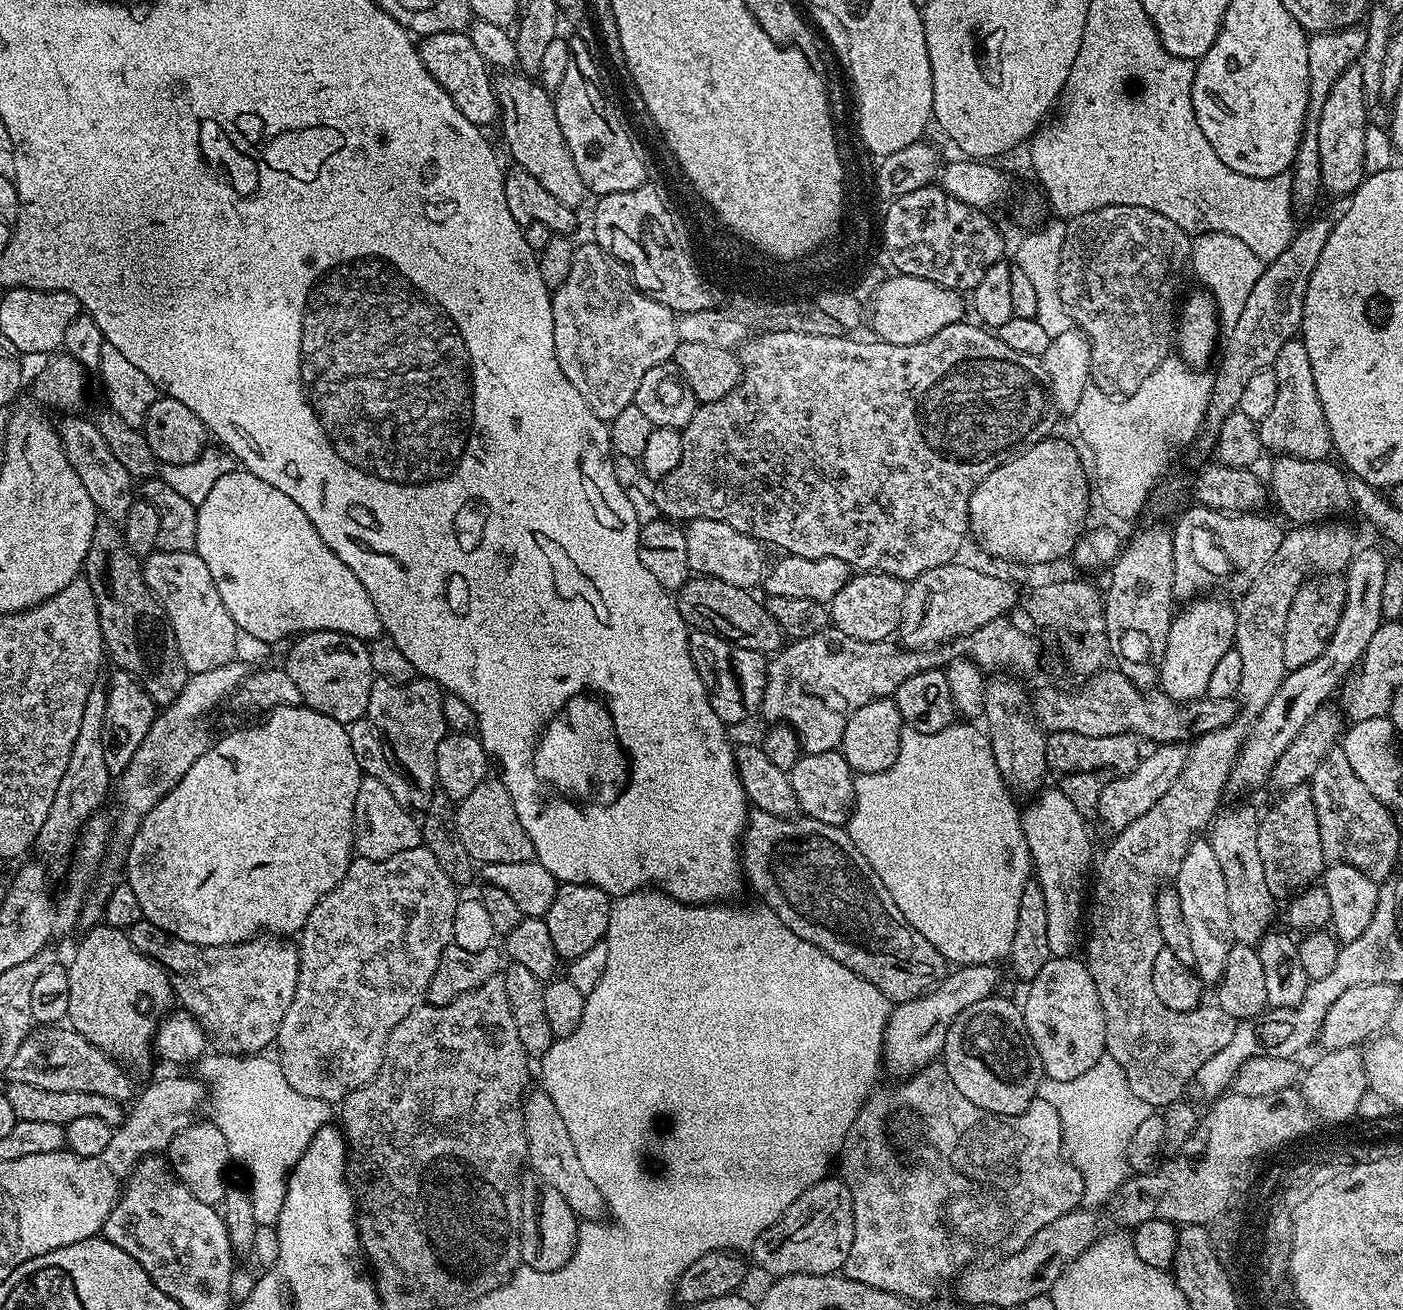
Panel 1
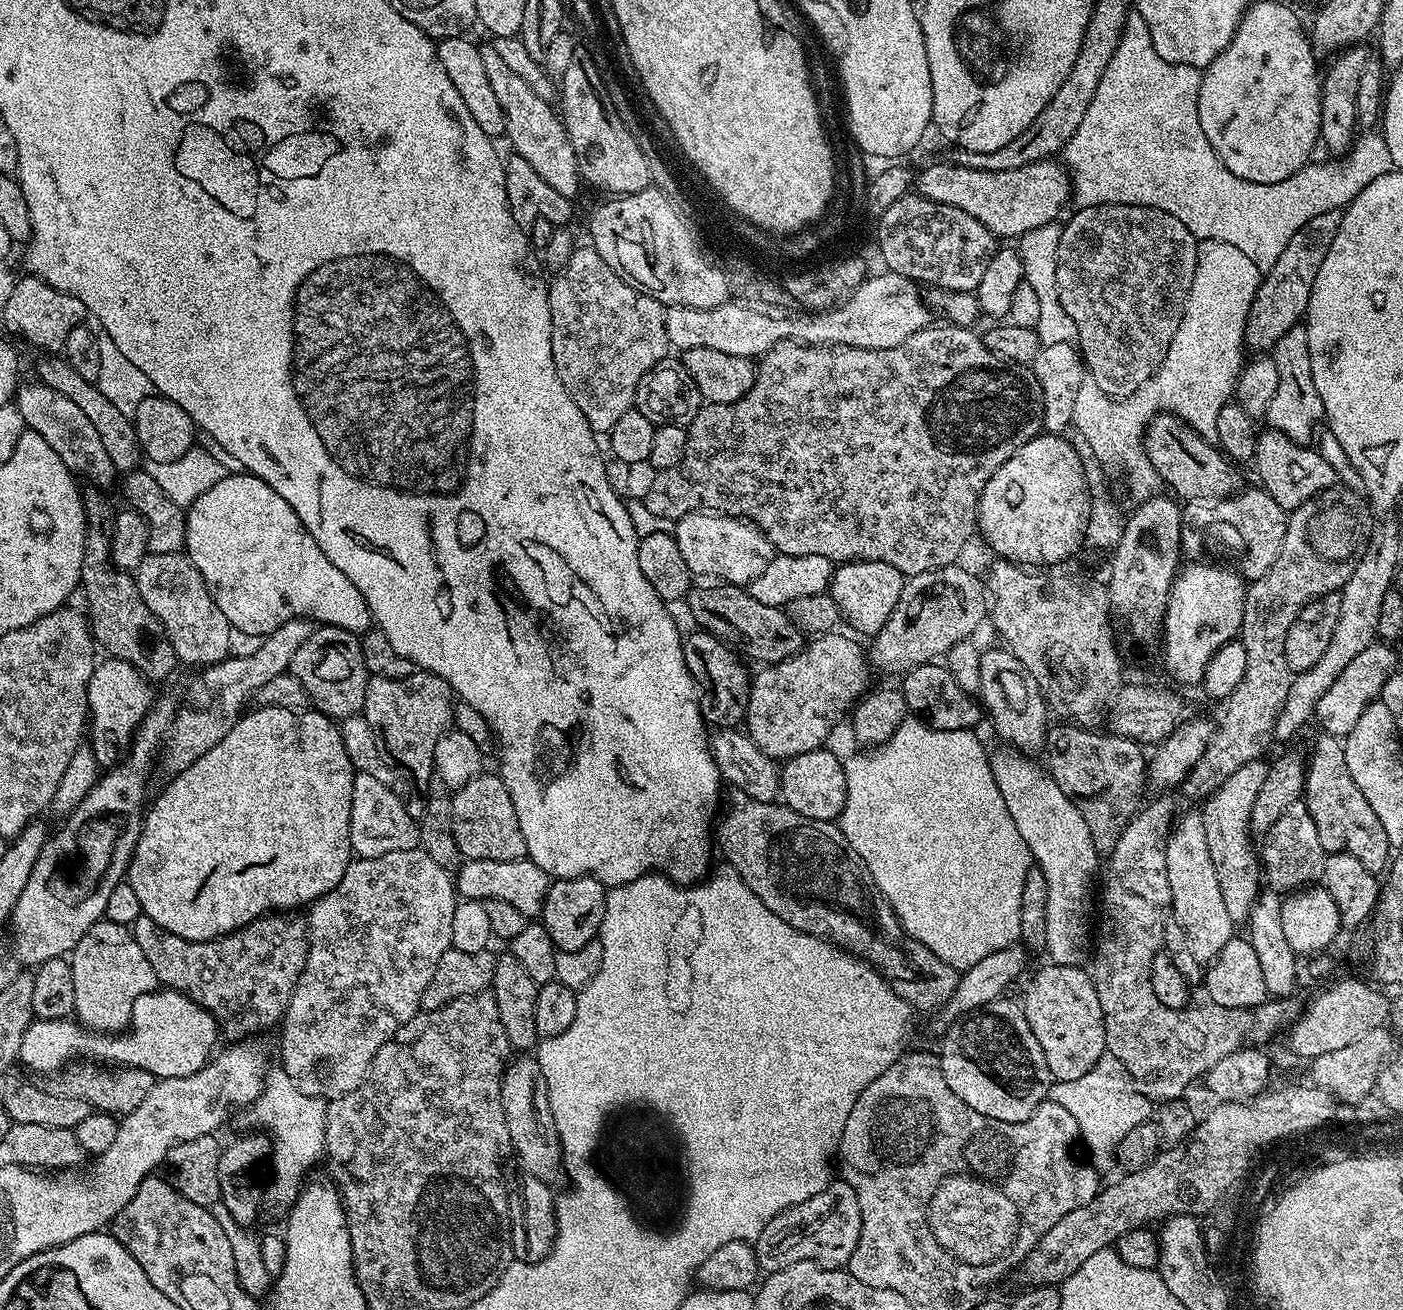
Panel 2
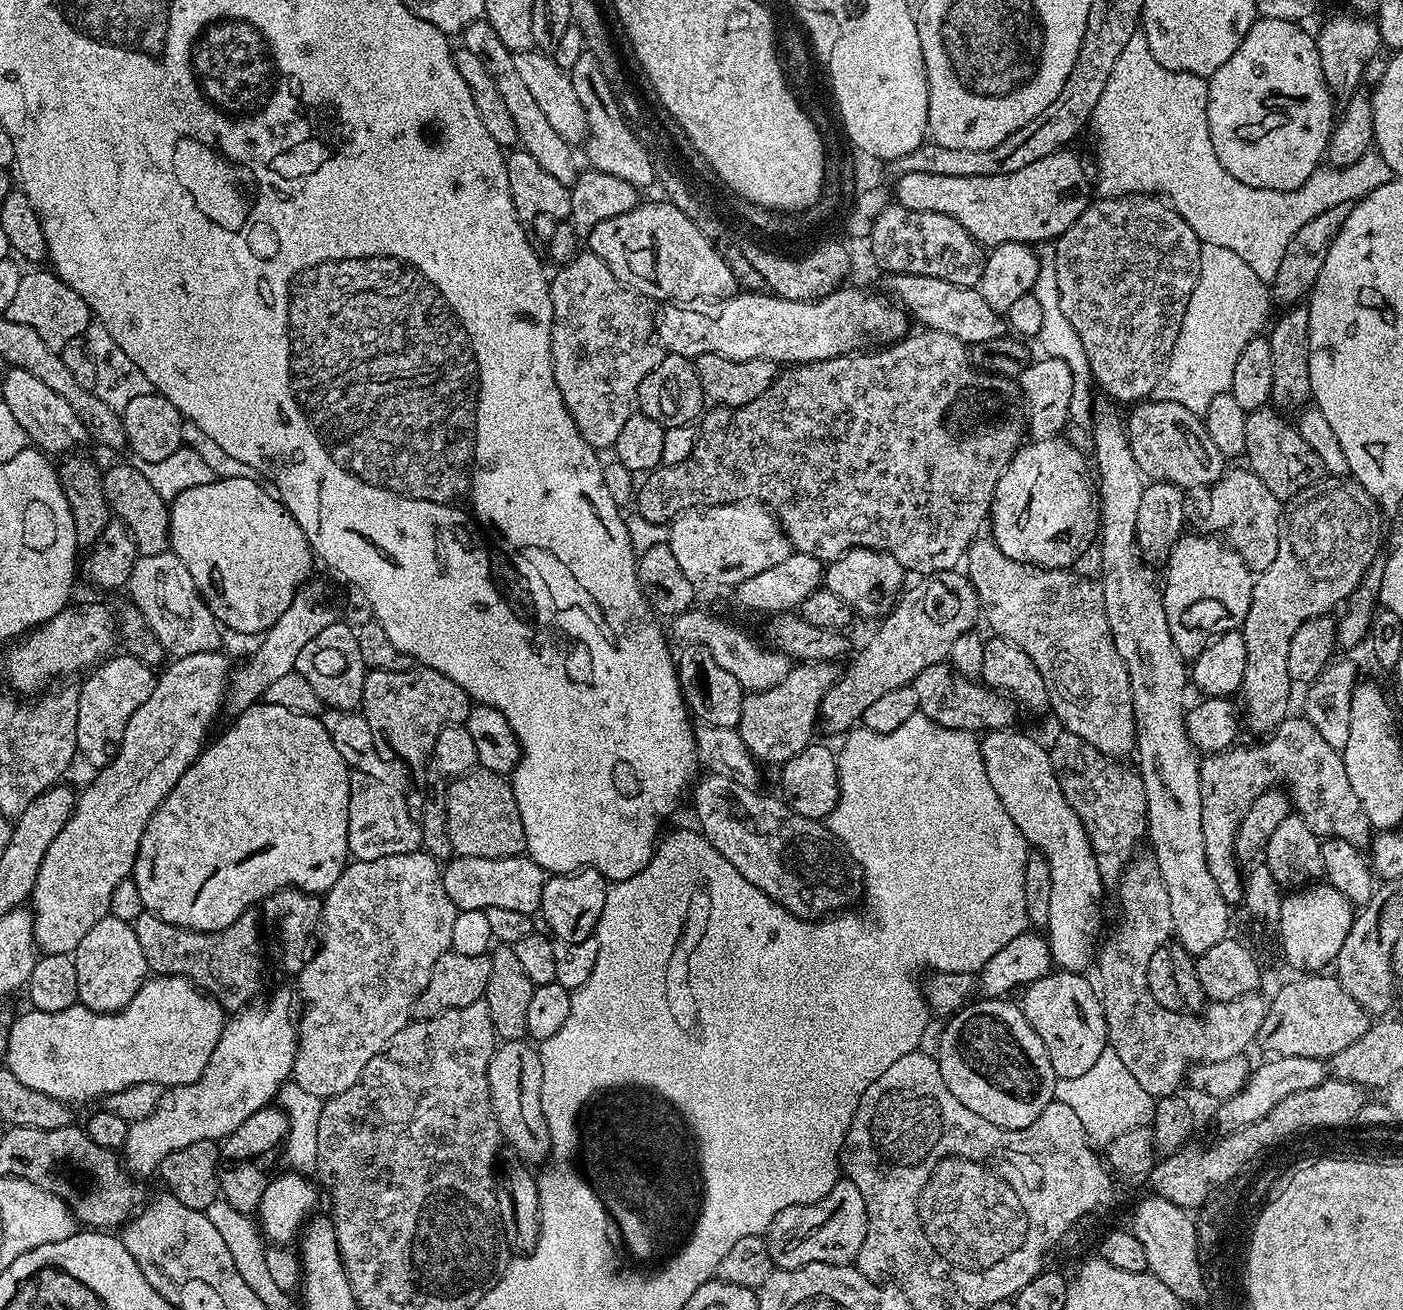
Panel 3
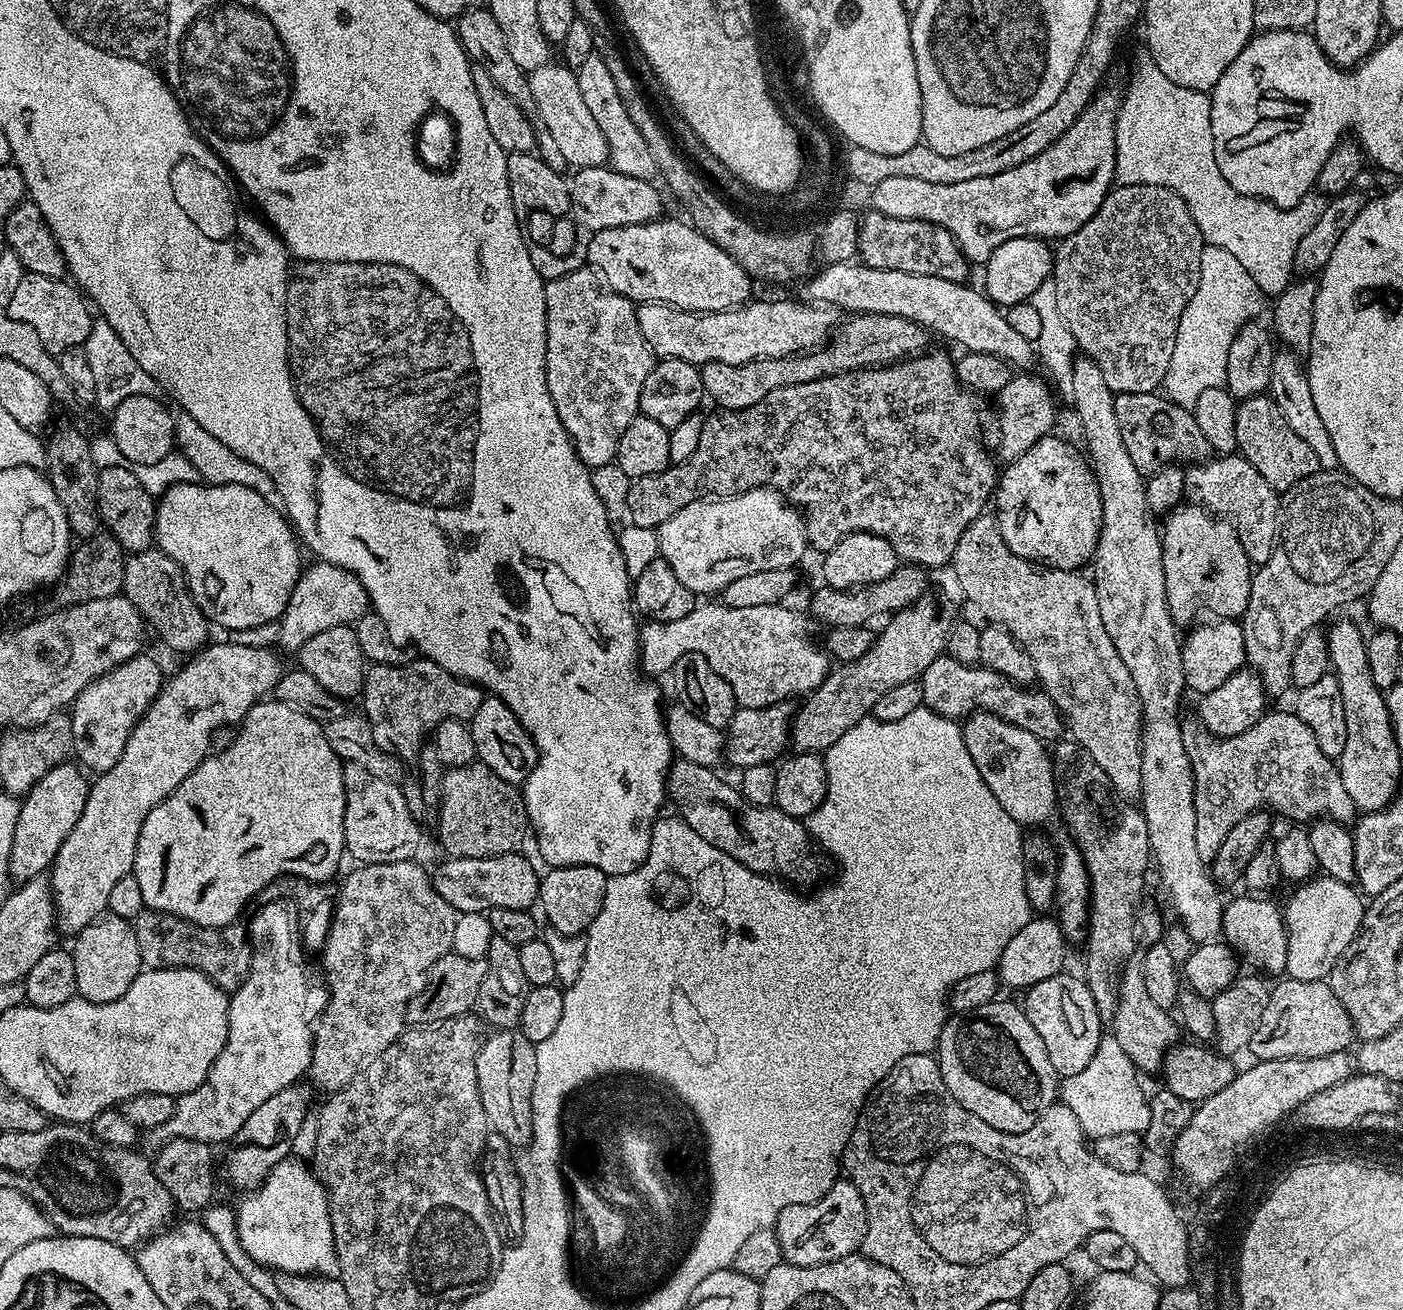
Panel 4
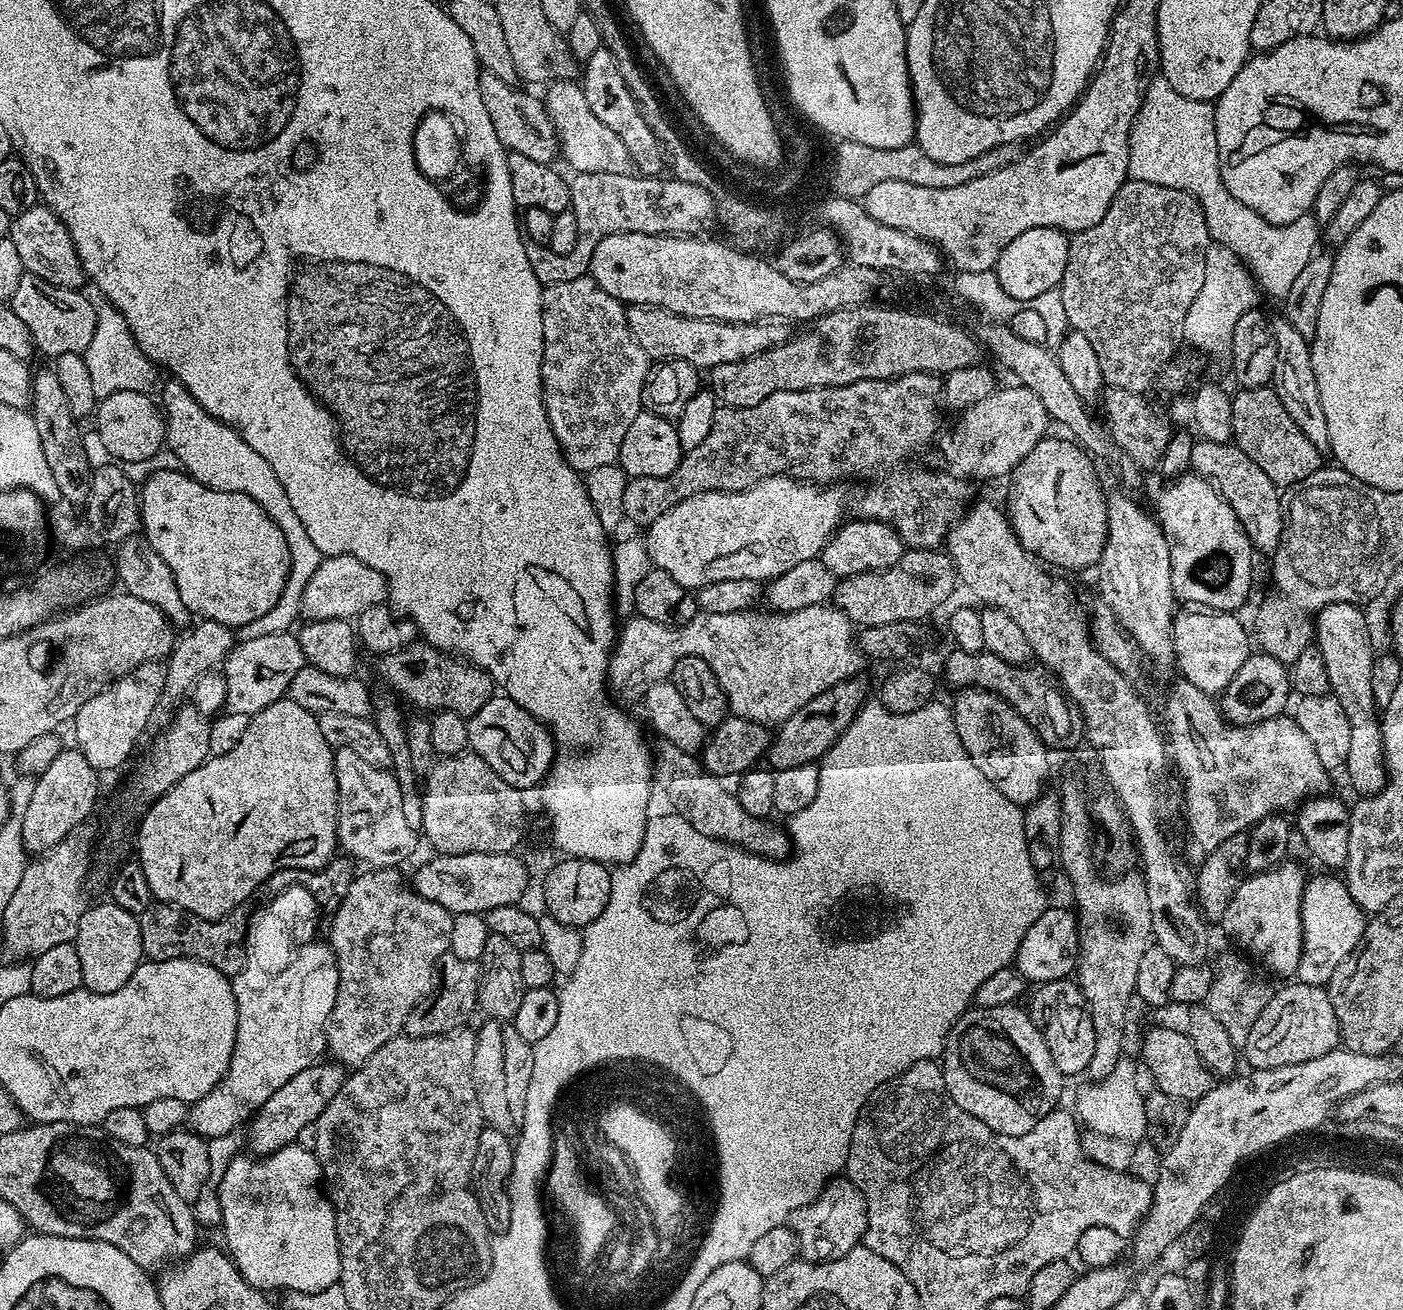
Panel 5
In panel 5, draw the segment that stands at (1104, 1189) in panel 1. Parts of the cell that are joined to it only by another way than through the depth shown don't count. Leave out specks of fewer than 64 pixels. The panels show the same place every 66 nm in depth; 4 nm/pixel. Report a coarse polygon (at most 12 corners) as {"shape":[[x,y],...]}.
{"shape":[[1121,1058],[1076,1096],[1087,1131],[1140,1142],[1145,1093]]}

